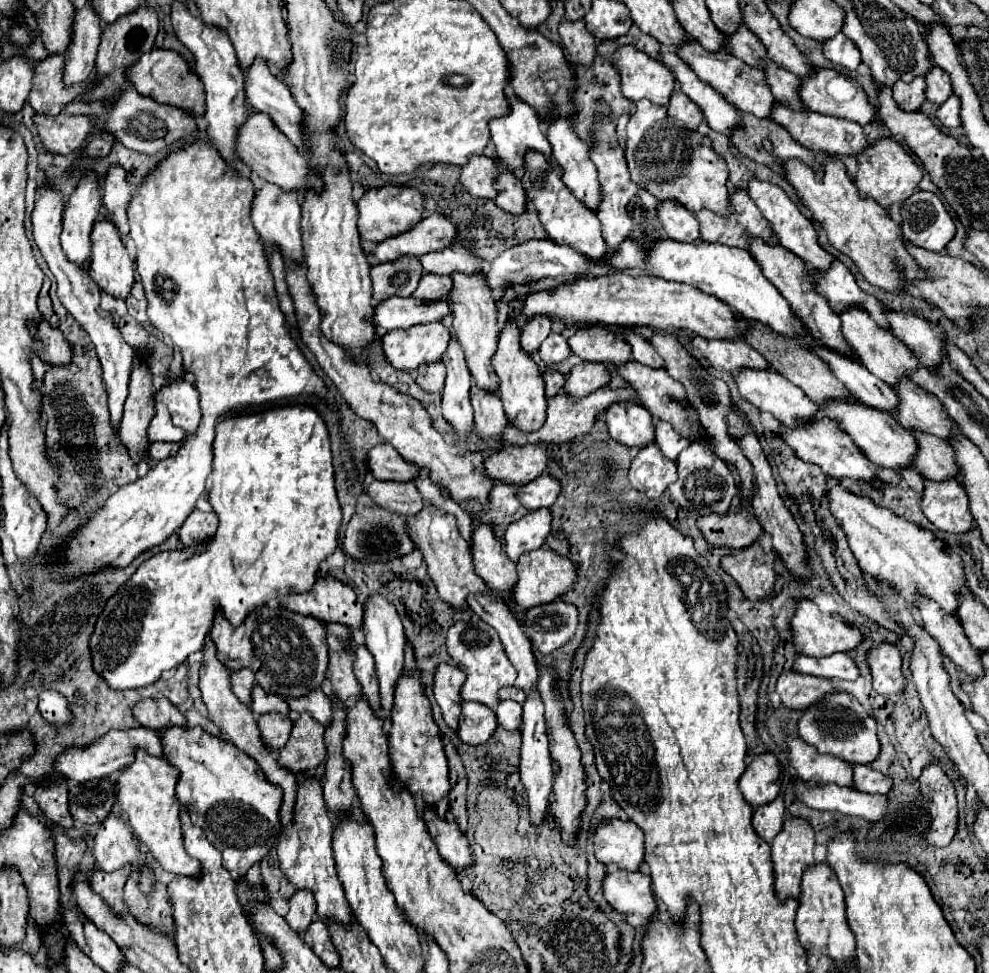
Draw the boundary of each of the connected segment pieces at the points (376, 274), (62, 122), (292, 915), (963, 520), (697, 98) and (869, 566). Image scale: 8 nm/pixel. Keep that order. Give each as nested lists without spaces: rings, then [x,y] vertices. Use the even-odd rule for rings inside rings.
[[[401,256],[389,264],[377,264],[371,268],[373,298],[381,302],[389,296],[411,296],[421,276],[423,268],[417,256]]]
[[[35,112],[33,122],[45,150],[49,154],[63,156],[83,148],[85,138],[93,128],[93,122],[87,116],[69,116],[65,112],[59,112],[57,116],[45,116]]]
[[[299,890],[289,900],[289,912],[285,916],[287,924],[299,934],[309,928],[315,916],[315,898],[309,890]]]
[[[955,478],[949,480],[923,480],[921,510],[939,530],[967,532],[973,526],[967,494]]]
[[[663,52],[663,62],[679,80],[681,90],[701,108],[711,130],[729,136],[731,128],[741,124],[737,108],[733,108],[733,104],[729,104],[721,94],[717,94],[709,84],[701,82],[695,72],[689,72],[689,66],[679,56],[675,56],[675,52]]]
[[[841,484],[829,488],[827,500],[829,510],[841,524],[849,548],[855,554],[863,572],[869,572],[871,576],[881,580],[889,580],[907,598],[909,604],[913,604],[915,594],[921,592],[923,596],[935,600],[945,612],[955,614],[959,588],[965,586],[959,554],[955,554],[943,540],[935,538],[929,530],[923,530],[917,524],[895,516],[887,508],[873,504],[869,498],[845,490]]]

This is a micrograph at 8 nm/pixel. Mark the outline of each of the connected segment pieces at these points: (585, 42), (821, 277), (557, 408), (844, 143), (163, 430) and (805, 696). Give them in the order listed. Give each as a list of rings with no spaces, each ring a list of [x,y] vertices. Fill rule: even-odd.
[[[561,20],[559,24],[561,44],[565,48],[567,60],[571,66],[587,66],[593,62],[595,56],[595,38],[587,32],[583,20]]]
[[[835,260],[835,264],[829,268],[829,272],[813,272],[817,278],[817,290],[829,298],[831,308],[835,312],[841,312],[841,308],[851,308],[853,304],[857,304],[859,308],[865,308],[865,312],[869,312],[869,316],[879,324],[879,328],[883,328],[885,332],[893,334],[889,328],[889,320],[885,320],[885,312],[893,312],[891,308],[887,308],[881,300],[873,298],[871,294],[867,294],[865,290],[861,290],[853,278],[853,274],[849,272],[849,268]]]
[[[599,388],[597,392],[589,394],[587,398],[579,400],[579,402],[569,402],[563,394],[555,396],[549,400],[549,406],[547,406],[547,422],[543,424],[543,428],[539,432],[529,432],[529,434],[523,434],[519,432],[517,428],[513,426],[507,426],[507,430],[503,432],[503,440],[505,444],[515,444],[515,446],[525,446],[525,444],[535,444],[535,442],[545,442],[545,444],[565,444],[565,442],[571,442],[573,438],[581,436],[581,434],[587,434],[589,428],[593,426],[593,420],[595,420],[595,414],[599,410],[605,410],[609,408],[611,404],[615,402],[623,402],[623,400],[637,400],[635,392],[631,388],[625,388],[625,390],[609,390],[609,388]]]
[[[773,102],[771,120],[781,124],[801,146],[805,146],[813,152],[821,152],[821,154],[829,154],[829,156],[857,156],[863,148],[867,148],[867,140],[865,140],[861,124],[851,122],[851,120],[825,116],[825,114],[813,112],[809,108],[793,110],[789,106],[781,106],[779,102]]]
[[[155,404],[155,416],[149,424],[147,434],[149,434],[149,442],[157,442],[157,440],[179,442],[185,436],[185,432],[171,422],[171,416],[165,404]]]
[[[789,670],[783,672],[775,684],[775,692],[781,696],[781,704],[789,710],[803,710],[813,702],[819,702],[821,696],[835,692],[827,680],[817,676],[805,676]]]

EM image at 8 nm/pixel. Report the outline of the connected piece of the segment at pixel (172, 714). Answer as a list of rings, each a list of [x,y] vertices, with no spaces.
[[[165,698],[141,700],[133,708],[133,716],[141,726],[157,732],[173,726],[185,726],[185,716],[181,716],[181,712],[177,712],[177,708],[173,708],[173,704],[169,704],[169,700]]]

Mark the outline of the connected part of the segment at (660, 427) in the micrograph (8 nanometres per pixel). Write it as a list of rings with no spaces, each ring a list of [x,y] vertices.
[[[657,422],[655,424],[655,444],[669,460],[675,460],[679,456],[679,452],[689,446],[689,440],[685,440],[681,434],[677,434],[671,424]]]

